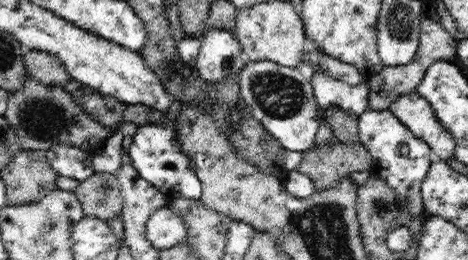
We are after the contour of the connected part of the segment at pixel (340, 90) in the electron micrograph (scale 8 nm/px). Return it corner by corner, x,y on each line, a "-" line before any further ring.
313,70
311,85
317,106
323,110
328,106
337,106
344,112
356,115
368,110
369,87
366,82
353,89
349,84
326,75
322,70

